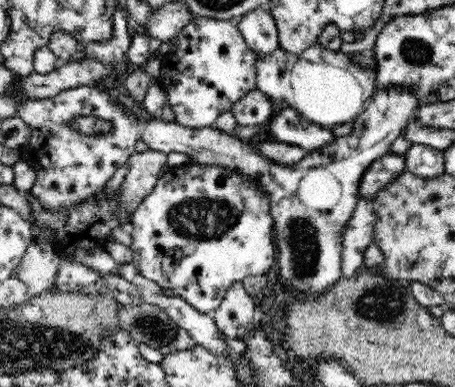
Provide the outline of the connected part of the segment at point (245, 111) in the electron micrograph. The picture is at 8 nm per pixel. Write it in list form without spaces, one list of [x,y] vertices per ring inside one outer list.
[[[260,90],[248,92],[230,108],[230,112],[236,116],[240,126],[264,126],[276,116],[272,100]]]

